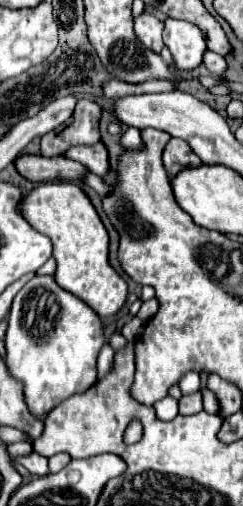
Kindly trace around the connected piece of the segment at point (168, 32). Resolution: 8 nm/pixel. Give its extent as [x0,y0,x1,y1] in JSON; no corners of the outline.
[163,18,207,72]

